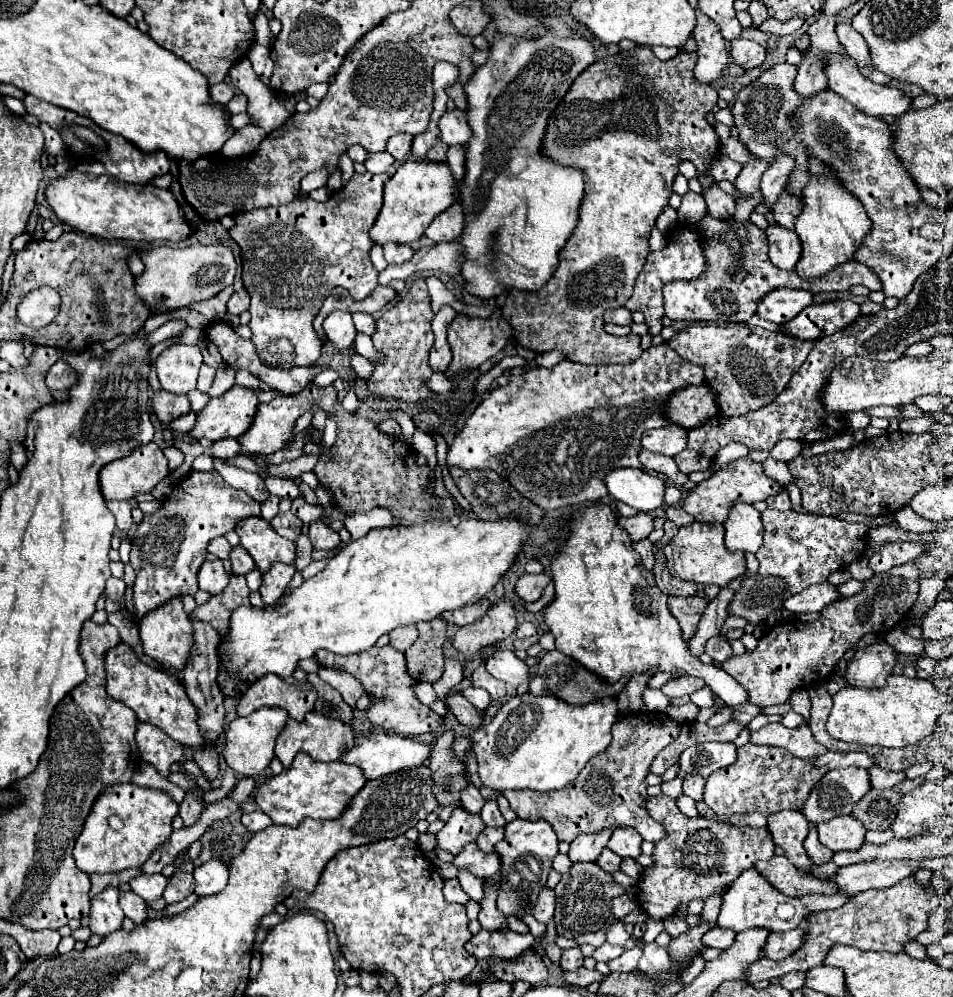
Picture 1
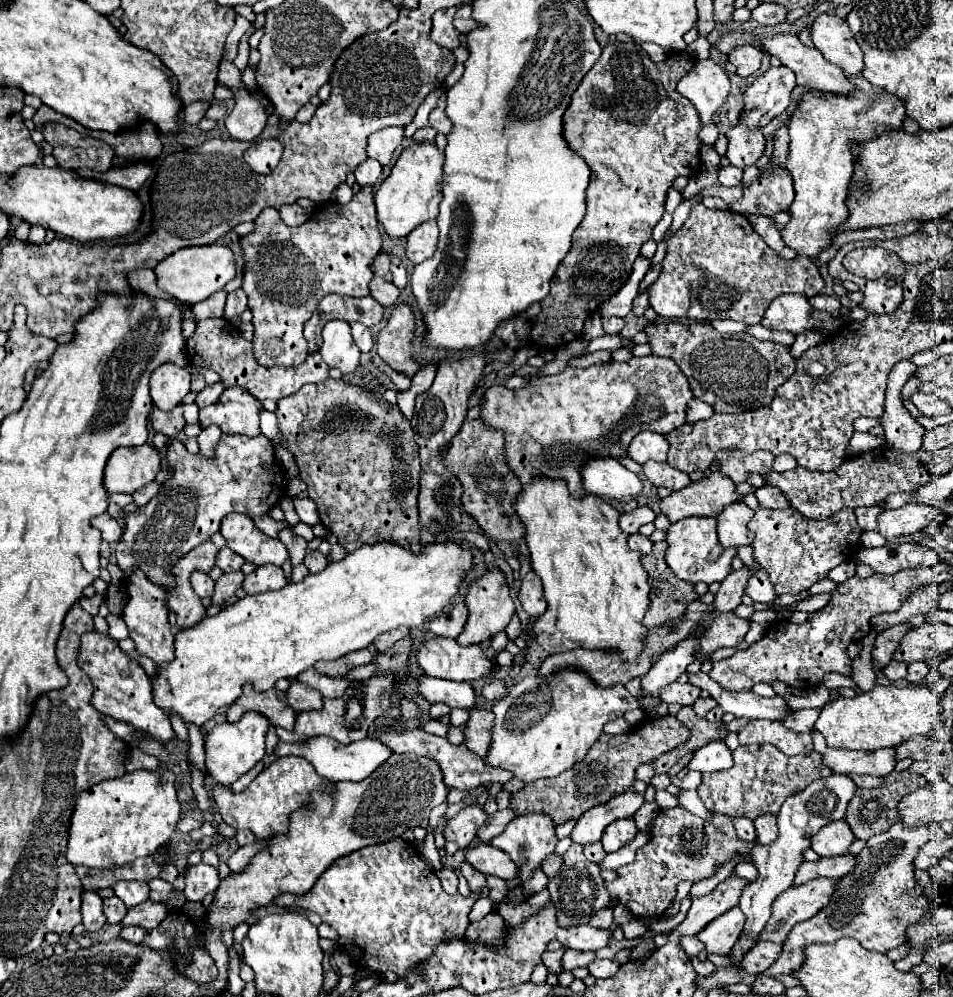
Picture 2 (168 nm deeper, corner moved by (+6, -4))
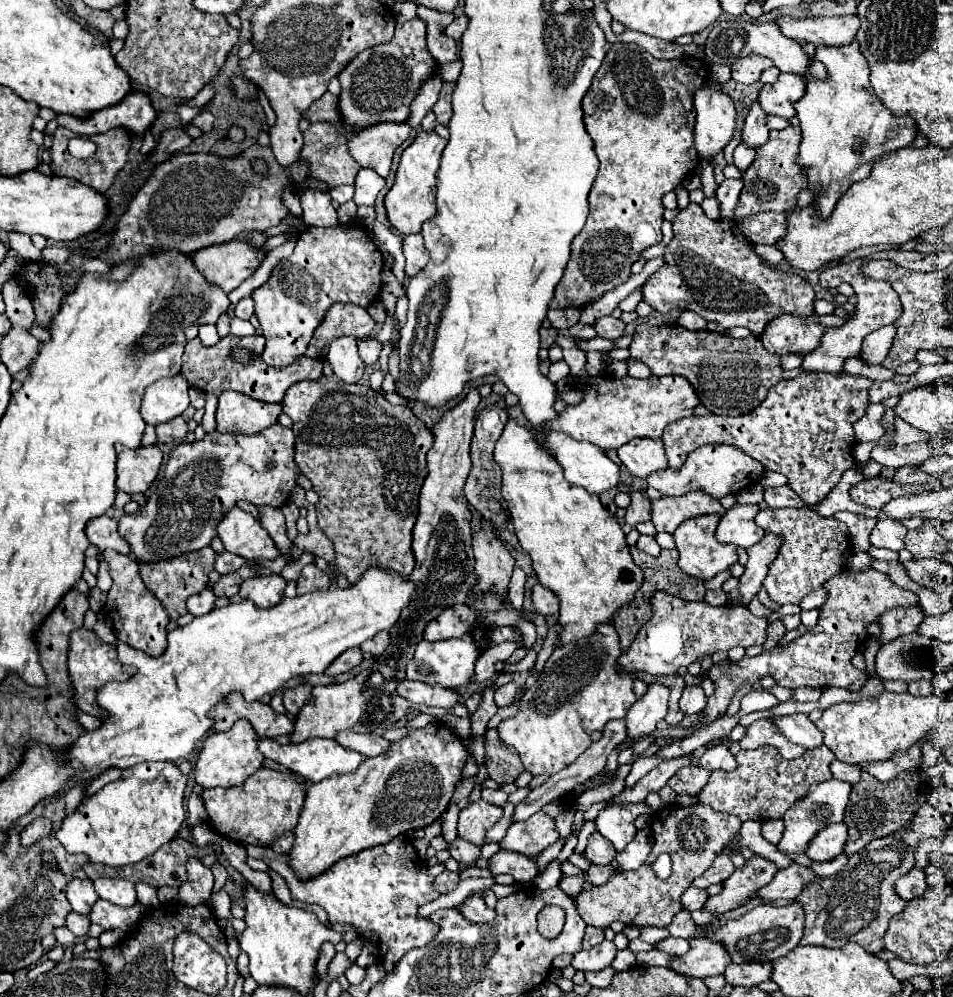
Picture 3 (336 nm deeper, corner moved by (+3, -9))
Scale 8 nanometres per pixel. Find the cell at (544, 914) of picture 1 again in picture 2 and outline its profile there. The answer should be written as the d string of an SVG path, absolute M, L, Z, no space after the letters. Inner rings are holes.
M537 868L535 872L533 872L533 880L529 882L529 884L525 884L523 888L525 890L529 890L529 892L539 892L539 890L545 890L547 888L547 876L541 872L541 868Z

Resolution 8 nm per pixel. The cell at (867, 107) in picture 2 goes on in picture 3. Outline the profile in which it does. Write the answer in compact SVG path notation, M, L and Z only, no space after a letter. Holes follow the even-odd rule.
M854 39L852 43L844 47L816 47L816 53L812 55L812 61L820 61L826 67L826 79L814 79L810 73L806 75L806 95L794 105L796 117L800 119L802 129L802 143L800 143L800 155L798 163L806 167L810 189L814 191L816 209L822 217L828 217L836 205L836 201L846 193L846 189L852 183L863 180L870 175L870 161L881 157L890 151L896 151L900 147L908 147L918 129L916 121L912 117L898 117L890 109L884 109L884 103L874 95L872 85L868 81L868 61L860 53L860 45Z

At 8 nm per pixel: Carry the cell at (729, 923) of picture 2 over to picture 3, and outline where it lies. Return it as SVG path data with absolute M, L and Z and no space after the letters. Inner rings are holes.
M700 937L690 941L690 951L686 955L672 959L668 967L684 977L706 979L712 975L722 975L728 963L732 963L732 959L720 943Z

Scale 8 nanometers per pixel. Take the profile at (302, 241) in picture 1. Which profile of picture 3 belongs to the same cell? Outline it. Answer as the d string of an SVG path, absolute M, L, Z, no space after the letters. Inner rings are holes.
M360 223L300 231L294 253L280 261L268 283L252 293L256 317L266 337L262 361L282 367L304 355L314 329L334 303L354 303L366 309L382 289L382 265L382 253Z

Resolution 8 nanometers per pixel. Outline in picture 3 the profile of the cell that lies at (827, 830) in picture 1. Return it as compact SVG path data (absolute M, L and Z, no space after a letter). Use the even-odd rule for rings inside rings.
M832 823L824 831L816 833L816 837L808 843L806 855L812 861L832 861L836 855L844 851L846 843L846 825Z

